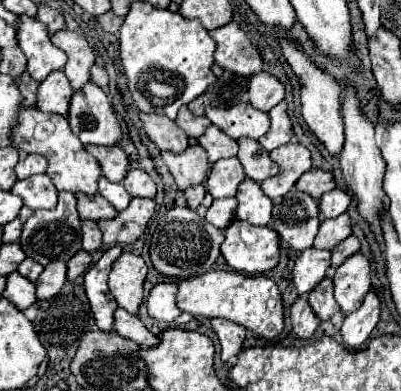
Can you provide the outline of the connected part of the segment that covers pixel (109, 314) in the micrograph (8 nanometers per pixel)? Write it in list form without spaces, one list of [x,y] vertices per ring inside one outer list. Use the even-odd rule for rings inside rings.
[[[111,247],[103,253],[103,257],[85,273],[85,293],[91,303],[91,311],[95,315],[95,323],[101,331],[113,331],[113,313],[117,309],[117,301],[111,297],[107,287],[107,277],[111,271],[111,265],[117,261],[117,257],[123,253],[123,249]]]

